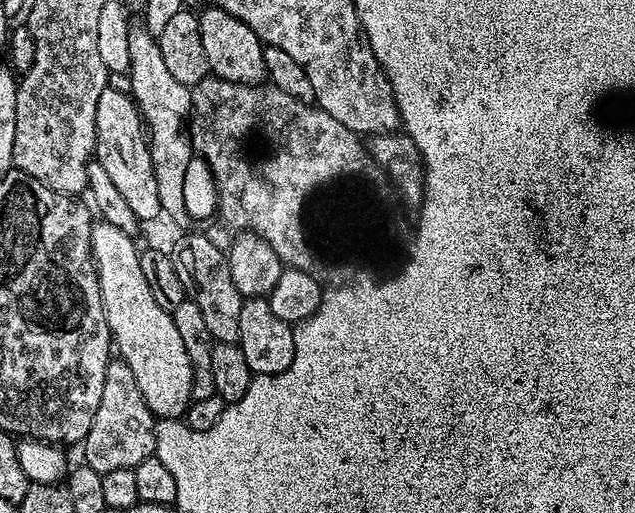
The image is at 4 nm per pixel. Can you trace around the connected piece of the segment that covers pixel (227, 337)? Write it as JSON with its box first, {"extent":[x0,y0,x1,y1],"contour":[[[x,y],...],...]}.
{"extent":[173,236,244,344],"contour":[[[183,236],[173,251],[177,278],[181,278],[184,293],[201,309],[209,334],[220,344],[238,344],[241,334],[241,306],[244,297],[233,286],[233,274],[229,274],[226,251],[218,248],[207,236]]]}

